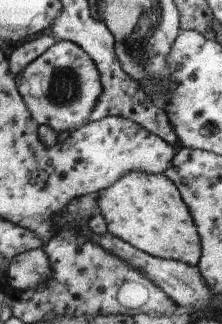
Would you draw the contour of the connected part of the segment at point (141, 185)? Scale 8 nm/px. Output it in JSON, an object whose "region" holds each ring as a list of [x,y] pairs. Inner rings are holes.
{"region":[[[128,172],[112,187],[98,192],[98,211],[102,214],[107,232],[127,241],[142,252],[154,257],[184,262],[197,266],[203,248],[191,212],[179,192],[178,186],[165,174]]]}

